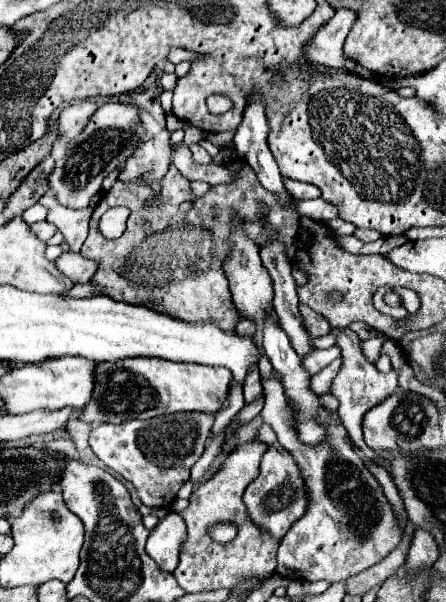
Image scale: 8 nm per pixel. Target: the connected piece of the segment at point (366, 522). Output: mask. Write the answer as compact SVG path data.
M264 356L258 368L266 396L266 404L260 416L274 428L278 442L290 450L290 454L302 466L310 494L306 514L288 530L280 542L276 572L292 580L326 580L334 584L382 562L400 544L402 530L380 484L368 472L360 456L352 450L348 432L340 424L340 416L328 412L328 408L320 408L320 422L328 424L330 430L328 440L316 446L300 444L300 440L296 440L296 428L292 428L292 420L288 420L288 396L284 396L280 382L272 380L270 360Z

